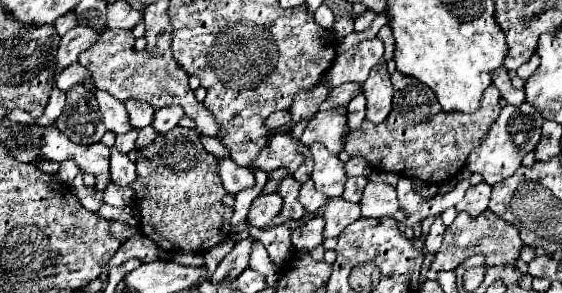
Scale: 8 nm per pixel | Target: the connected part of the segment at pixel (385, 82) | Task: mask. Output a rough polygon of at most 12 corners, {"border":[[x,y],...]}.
{"border":[[384,59],[364,83],[366,119],[376,125],[392,111]]}

